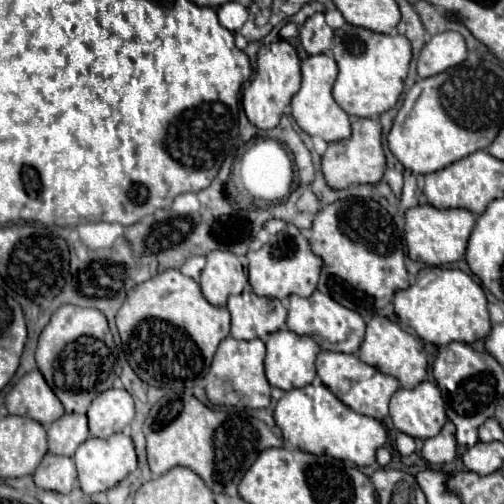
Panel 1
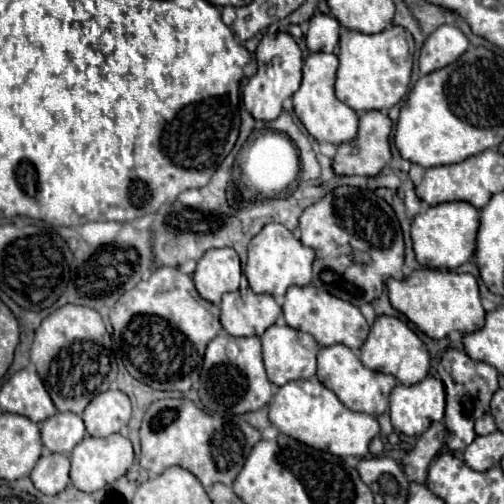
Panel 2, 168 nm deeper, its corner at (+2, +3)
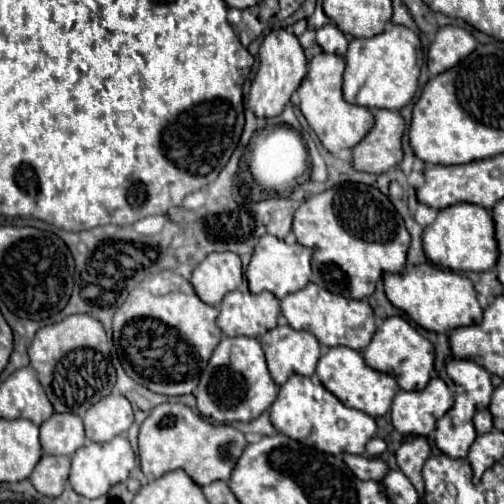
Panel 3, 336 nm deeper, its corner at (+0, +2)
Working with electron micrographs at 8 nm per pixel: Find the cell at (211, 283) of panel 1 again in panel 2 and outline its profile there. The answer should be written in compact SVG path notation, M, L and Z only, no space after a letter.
M208 249L194 271L196 291L210 303L220 303L226 291L236 291L240 285L242 267L234 249Z

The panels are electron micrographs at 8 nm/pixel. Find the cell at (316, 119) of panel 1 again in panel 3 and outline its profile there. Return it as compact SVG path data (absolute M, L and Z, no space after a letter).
M320 52L308 64L308 74L302 80L298 94L300 94L300 110L308 120L310 128L316 132L320 142L326 150L338 152L342 148L354 148L372 128L374 118L368 108L348 104L342 98L342 72L344 72L344 58L336 54Z

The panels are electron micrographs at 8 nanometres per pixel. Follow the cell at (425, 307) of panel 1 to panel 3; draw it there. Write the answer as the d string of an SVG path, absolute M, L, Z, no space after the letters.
M432 264L412 266L402 274L384 274L384 288L388 300L406 312L418 326L430 332L448 332L460 326L474 326L482 322L482 308L476 300L476 290L470 278L452 270L442 270Z

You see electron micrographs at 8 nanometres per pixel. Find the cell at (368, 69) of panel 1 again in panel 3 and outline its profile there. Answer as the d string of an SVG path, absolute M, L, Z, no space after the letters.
M388 22L384 32L372 38L354 38L346 52L344 70L344 100L364 108L400 110L406 106L418 88L418 52L420 40L410 28Z

